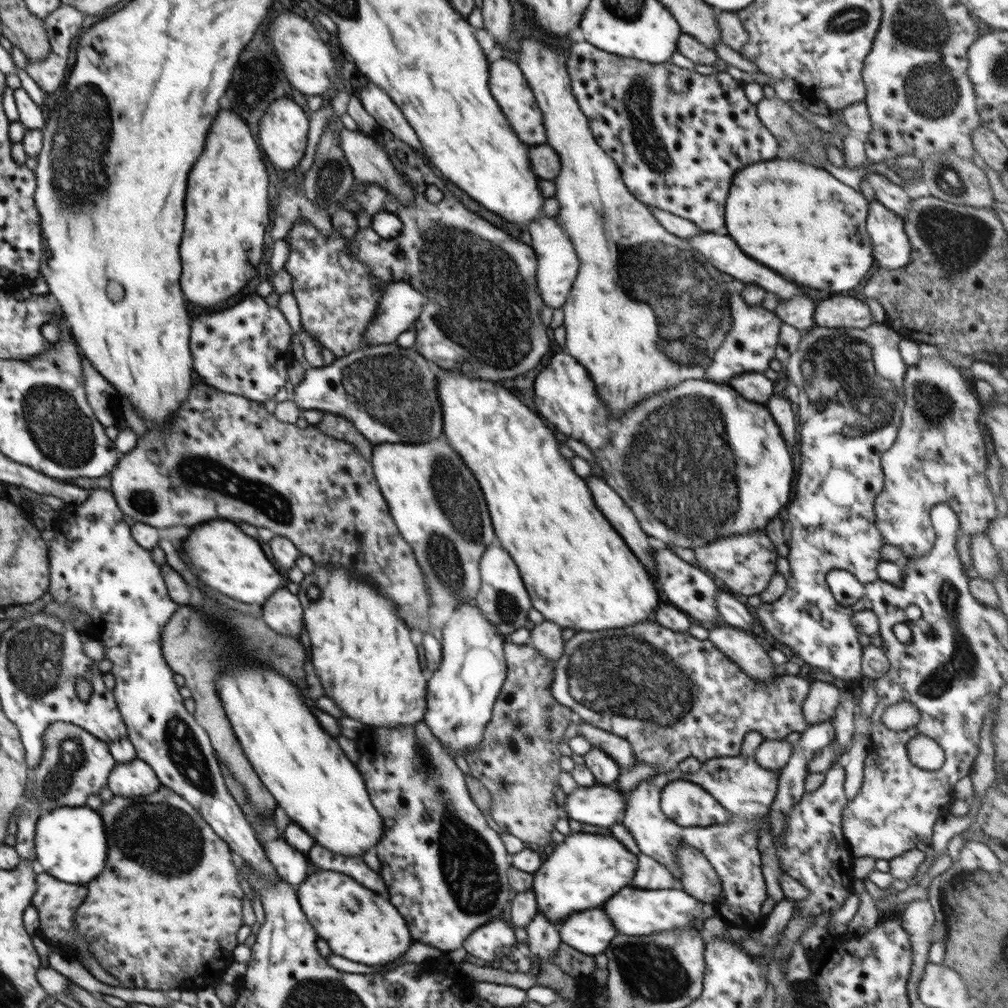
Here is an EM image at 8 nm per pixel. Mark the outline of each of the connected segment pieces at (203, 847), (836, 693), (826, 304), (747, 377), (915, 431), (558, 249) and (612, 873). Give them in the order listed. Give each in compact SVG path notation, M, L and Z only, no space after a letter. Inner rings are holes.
M160 785L155 793L147 795L136 795L123 797L113 795L109 801L103 801L100 807L100 816L106 826L106 846L108 846L108 858L106 868L96 876L92 882L88 882L88 896L78 908L73 921L75 929L83 936L89 944L89 950L94 954L95 959L106 972L118 978L123 987L126 988L148 988L148 990L161 990L167 992L171 988L178 988L180 991L198 992L199 988L212 986L223 980L222 970L234 963L234 948L237 946L236 932L242 921L242 899L244 892L238 884L238 870L232 862L236 858L234 853L215 832L212 827L202 818L201 814L179 794L176 794L166 785Z
M812 680L802 704L806 723L816 725L832 718L841 702L840 690L834 683Z
M846 296L818 302L815 312L813 319L818 327L863 329L877 323L863 300Z
M746 373L733 376L728 386L736 389L744 398L765 405L773 395L776 381L768 379L764 373Z
M921 357L918 365L907 366L903 387L905 406L901 426L894 444L882 455L881 465L885 483L875 500L876 526L888 544L901 548L903 559L924 556L936 540L930 521L930 510L936 504L948 504L956 513L959 528L956 546L962 565L974 566L970 554L971 536L987 534L990 522L999 514L995 505L996 485L991 476L993 463L984 427L980 422L980 401L974 396L970 383L959 370L940 357Z
M541 216L538 220L530 223L526 230L532 235L531 247L537 258L537 287L546 306L550 308L562 308L569 297L573 282L579 269L577 257L572 241L569 240L566 231L560 227L556 216Z
M574 833L565 836L562 843L554 845L554 852L546 858L542 866L533 874L533 888L538 908L558 929L563 918L571 914L600 908L612 894L624 887L632 886L638 868L636 854L632 854L622 842L611 833Z

